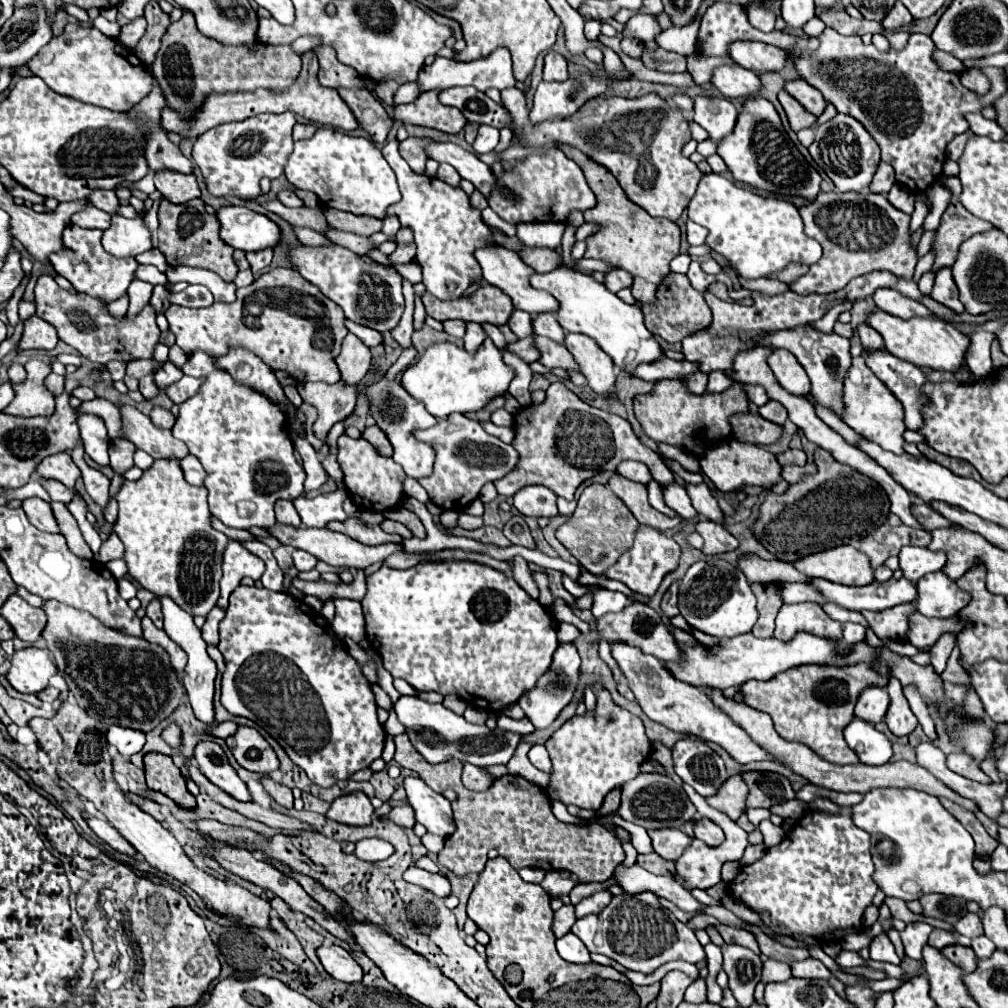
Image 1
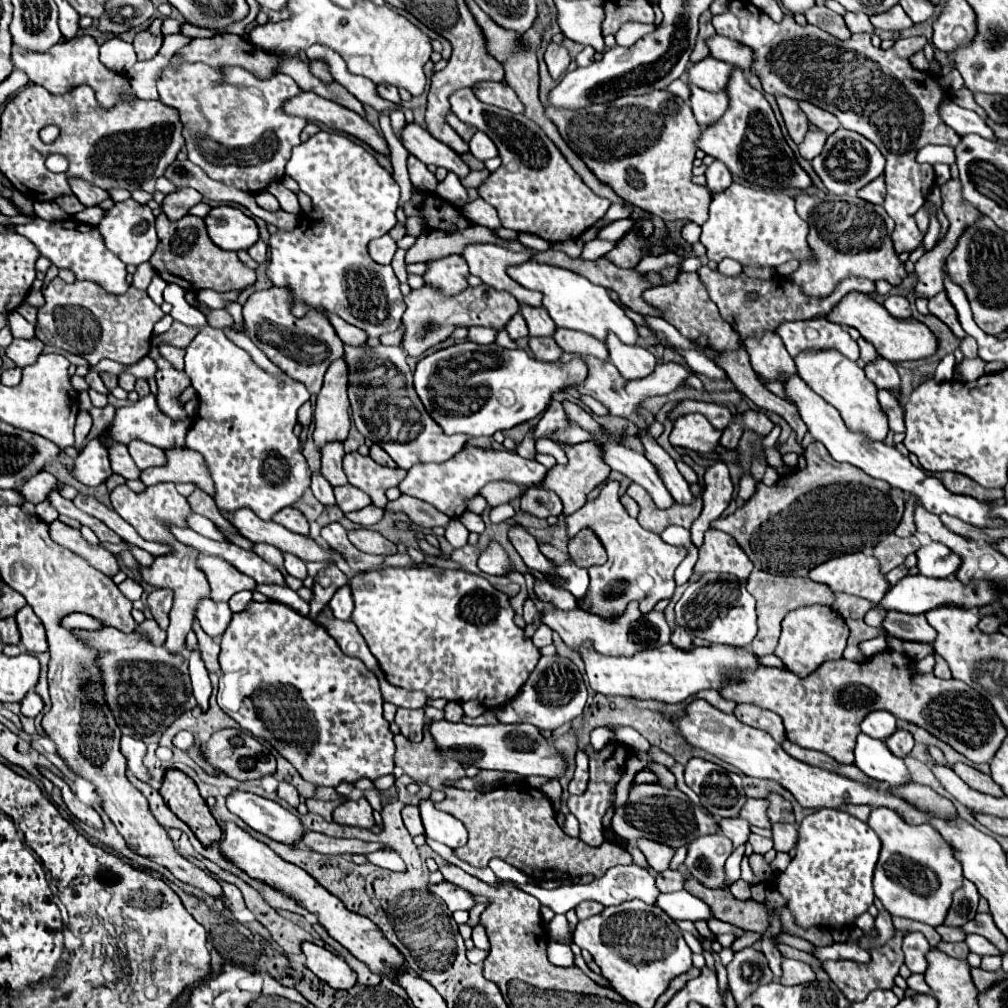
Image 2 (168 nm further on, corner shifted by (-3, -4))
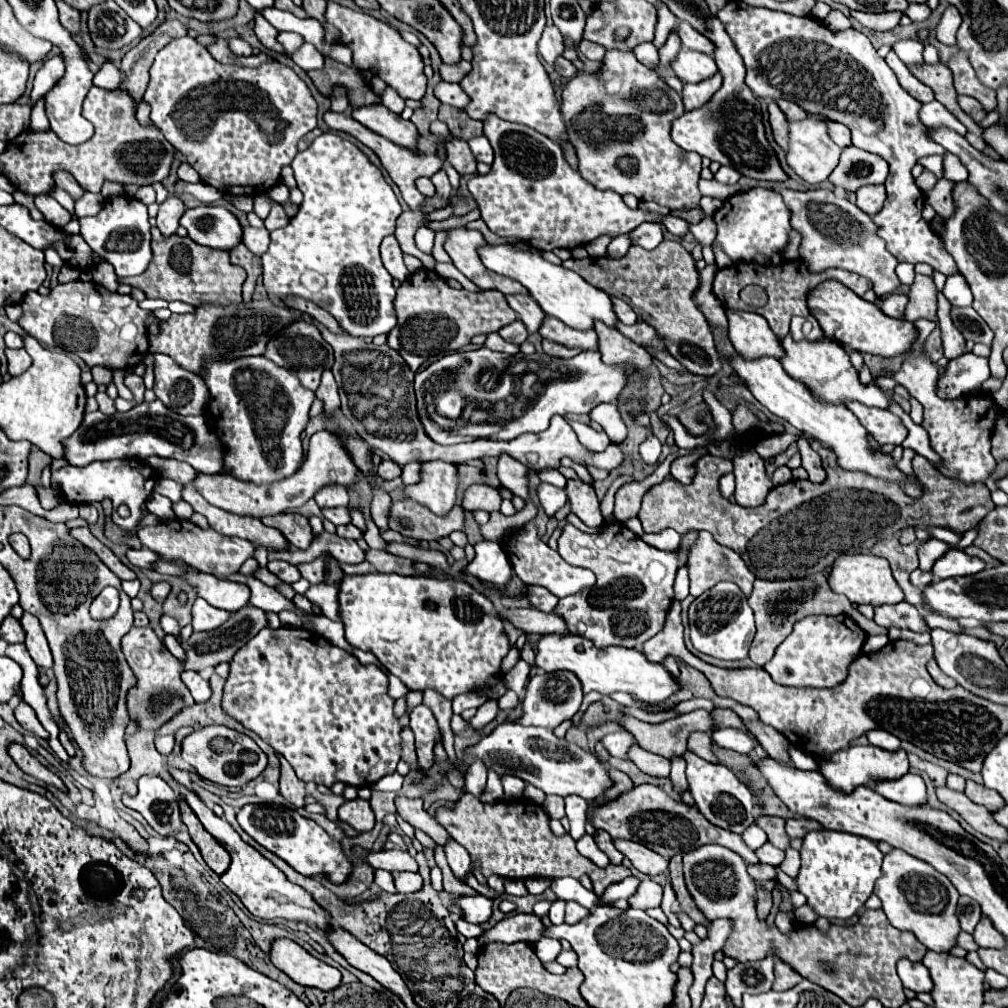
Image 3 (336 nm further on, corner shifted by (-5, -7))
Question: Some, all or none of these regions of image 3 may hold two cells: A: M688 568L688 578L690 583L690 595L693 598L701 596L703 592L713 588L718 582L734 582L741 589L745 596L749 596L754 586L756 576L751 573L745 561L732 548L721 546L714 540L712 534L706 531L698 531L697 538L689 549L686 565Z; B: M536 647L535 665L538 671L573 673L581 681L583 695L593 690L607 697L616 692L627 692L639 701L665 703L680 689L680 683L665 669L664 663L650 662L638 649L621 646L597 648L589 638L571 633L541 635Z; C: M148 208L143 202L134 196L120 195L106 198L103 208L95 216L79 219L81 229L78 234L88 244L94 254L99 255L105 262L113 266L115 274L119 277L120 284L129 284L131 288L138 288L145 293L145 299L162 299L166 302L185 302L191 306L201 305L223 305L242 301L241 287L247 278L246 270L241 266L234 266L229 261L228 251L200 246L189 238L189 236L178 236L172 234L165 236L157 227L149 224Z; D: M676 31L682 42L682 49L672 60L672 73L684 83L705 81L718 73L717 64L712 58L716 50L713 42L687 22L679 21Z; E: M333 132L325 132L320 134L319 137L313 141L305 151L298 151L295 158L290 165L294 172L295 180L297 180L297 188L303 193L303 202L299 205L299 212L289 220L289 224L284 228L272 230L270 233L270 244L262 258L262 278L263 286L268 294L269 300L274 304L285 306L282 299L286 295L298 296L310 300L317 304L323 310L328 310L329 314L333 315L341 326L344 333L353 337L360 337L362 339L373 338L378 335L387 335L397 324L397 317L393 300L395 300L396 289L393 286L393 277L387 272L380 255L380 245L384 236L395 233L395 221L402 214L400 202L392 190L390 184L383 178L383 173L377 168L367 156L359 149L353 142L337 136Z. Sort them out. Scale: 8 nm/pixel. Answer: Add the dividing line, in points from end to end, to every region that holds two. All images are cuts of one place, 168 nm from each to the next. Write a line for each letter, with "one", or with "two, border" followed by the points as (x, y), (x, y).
A: one
B: one
C: two, border (152, 227), (149, 231), (152, 256), (144, 271), (138, 275), (119, 278)
D: two, border (682, 47), (685, 46), (711, 55)
E: one

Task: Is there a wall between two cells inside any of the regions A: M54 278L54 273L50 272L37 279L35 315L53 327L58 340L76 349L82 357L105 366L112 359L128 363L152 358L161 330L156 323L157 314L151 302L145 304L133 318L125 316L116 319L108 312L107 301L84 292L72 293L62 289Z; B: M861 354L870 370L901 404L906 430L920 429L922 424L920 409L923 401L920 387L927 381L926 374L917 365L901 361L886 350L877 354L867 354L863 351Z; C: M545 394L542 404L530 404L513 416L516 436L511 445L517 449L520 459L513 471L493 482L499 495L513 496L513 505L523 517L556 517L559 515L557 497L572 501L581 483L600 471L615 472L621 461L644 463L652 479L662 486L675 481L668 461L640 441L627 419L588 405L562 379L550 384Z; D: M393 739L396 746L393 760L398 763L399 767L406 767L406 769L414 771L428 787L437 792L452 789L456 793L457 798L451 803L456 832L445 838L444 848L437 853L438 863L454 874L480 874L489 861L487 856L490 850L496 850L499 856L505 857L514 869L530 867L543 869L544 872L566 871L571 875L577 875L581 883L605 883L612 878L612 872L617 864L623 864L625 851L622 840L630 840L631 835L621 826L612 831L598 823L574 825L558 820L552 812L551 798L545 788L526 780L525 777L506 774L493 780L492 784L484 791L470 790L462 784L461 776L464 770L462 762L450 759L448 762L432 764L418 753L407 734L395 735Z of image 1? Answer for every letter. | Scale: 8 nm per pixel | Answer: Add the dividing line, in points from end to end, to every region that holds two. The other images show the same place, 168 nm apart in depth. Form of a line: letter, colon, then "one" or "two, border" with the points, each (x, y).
A: one
B: one
C: two, border (513, 496), (523, 486), (530, 484), (543, 485), (557, 496)
D: one

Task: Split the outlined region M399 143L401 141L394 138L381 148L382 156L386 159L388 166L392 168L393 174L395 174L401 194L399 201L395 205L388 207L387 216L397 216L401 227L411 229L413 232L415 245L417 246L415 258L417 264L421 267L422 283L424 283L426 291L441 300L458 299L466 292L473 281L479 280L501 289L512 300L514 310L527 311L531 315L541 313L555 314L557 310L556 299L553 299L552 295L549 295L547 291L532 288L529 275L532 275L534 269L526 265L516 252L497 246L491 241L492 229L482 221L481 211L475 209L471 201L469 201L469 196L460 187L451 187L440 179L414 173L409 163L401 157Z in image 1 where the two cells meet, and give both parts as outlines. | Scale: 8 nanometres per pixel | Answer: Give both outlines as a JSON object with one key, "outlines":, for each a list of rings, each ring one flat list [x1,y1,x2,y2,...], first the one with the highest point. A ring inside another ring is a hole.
{"outlines":[[[394,138,388,141,383,148,381,148,382,156,386,159,388,166,392,168,393,174,397,179,401,198,399,201,388,207,387,216,397,216,400,220,401,227,411,229,417,246,416,260,419,267,421,267,423,281,426,291,441,300,458,299,466,292,473,281,482,281,481,268,479,263,474,258,476,248,488,245,495,245,492,239,491,230,480,216,480,210,469,201,469,196,460,189,460,187,451,187,448,183,437,178,418,175,412,171,409,163,401,157,399,152,399,141]],[[488,245,476,248,474,258,480,265,482,282,487,282,489,285,501,289,505,295,508,295,509,299,512,300,514,310,527,311,531,315,541,313,555,314,557,310,556,299,553,299,552,295,549,295,547,291,532,288,529,275,532,275,534,269,526,265,516,252,502,246]]]}

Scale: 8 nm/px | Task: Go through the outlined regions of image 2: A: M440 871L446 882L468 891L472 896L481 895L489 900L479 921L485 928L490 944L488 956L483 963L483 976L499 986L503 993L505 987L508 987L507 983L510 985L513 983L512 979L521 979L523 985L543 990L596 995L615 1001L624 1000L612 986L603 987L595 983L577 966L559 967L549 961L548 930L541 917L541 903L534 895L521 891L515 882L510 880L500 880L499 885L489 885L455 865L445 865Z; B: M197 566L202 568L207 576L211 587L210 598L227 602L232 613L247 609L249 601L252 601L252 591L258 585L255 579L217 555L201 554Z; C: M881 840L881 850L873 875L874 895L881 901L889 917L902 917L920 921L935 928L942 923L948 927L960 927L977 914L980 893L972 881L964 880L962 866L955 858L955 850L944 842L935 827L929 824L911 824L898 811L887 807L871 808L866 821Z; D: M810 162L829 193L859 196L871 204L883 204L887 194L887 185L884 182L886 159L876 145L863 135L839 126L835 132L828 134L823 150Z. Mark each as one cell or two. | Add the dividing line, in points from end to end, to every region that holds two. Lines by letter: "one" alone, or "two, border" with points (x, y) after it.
A: one
B: two, border (252, 590), (246, 588), (238, 590), (227, 602)
C: two, border (964, 880), (952, 894), (948, 909), (943, 916), (943, 922)
D: two, border (883, 176), (879, 175), (868, 182), (856, 193), (857, 195)

